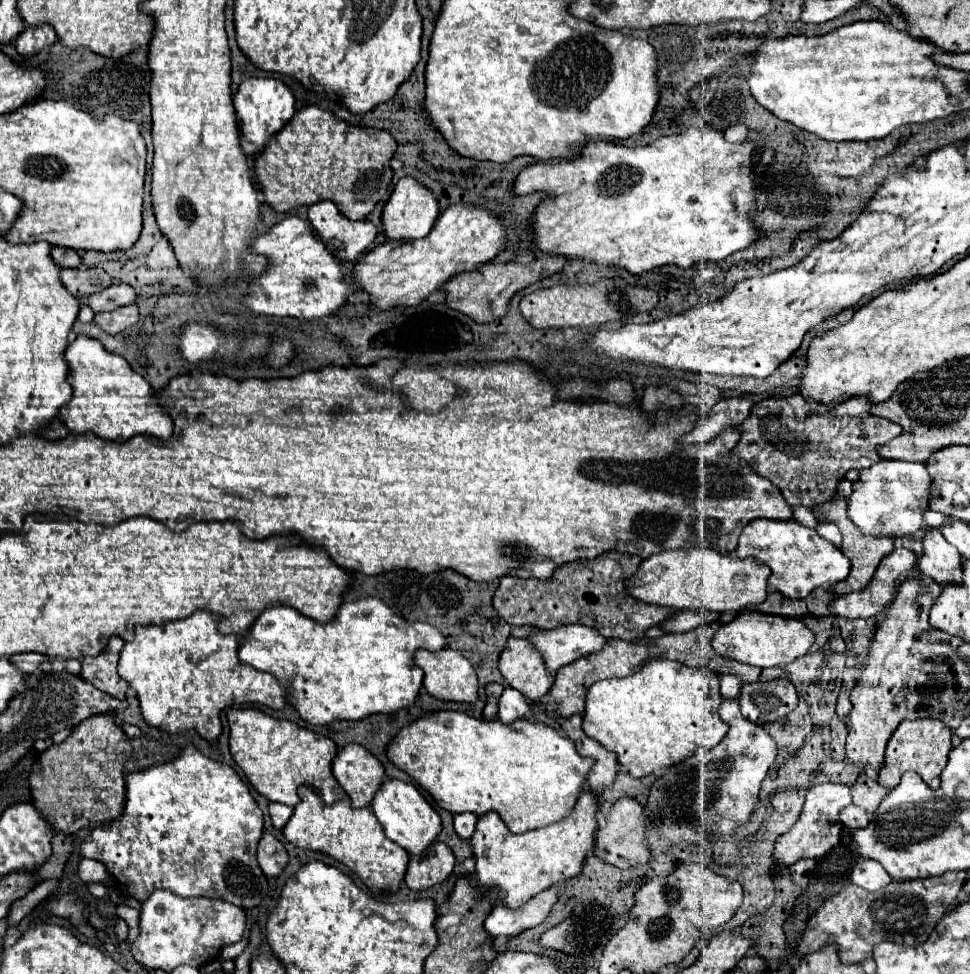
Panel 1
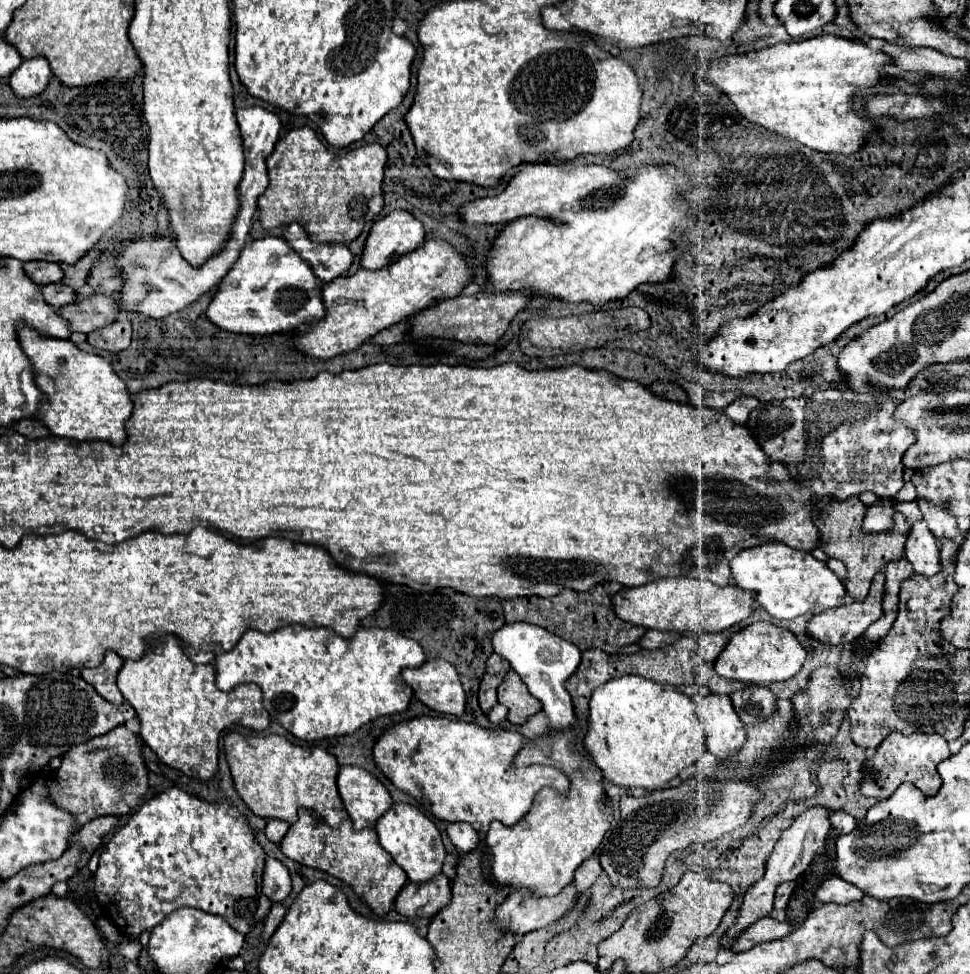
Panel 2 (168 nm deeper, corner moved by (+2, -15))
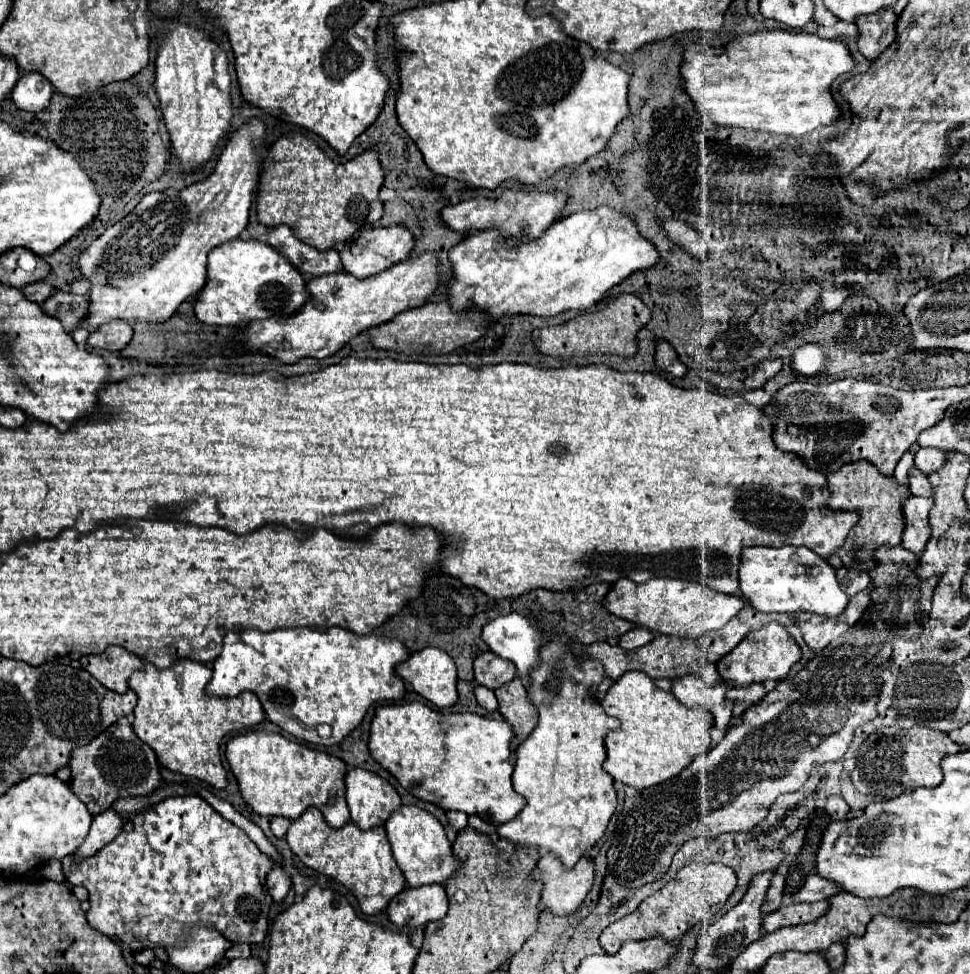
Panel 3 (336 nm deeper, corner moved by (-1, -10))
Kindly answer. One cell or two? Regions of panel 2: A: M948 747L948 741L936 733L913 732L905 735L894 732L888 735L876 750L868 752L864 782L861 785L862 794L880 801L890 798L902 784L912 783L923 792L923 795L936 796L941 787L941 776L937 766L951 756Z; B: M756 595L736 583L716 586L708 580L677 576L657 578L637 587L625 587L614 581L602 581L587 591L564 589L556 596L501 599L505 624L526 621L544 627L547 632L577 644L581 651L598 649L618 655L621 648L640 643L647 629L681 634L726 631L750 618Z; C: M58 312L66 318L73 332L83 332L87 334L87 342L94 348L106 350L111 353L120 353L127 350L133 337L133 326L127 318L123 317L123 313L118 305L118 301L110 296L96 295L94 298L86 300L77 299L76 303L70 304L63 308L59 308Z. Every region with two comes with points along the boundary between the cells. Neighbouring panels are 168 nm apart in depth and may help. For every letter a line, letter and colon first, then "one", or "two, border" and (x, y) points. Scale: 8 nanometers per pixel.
A: one
B: two, border (625, 587), (612, 597), (614, 611), (625, 621), (641, 625), (646, 629)
C: two, border (123, 317), (108, 323), (104, 327), (94, 329), (87, 334)

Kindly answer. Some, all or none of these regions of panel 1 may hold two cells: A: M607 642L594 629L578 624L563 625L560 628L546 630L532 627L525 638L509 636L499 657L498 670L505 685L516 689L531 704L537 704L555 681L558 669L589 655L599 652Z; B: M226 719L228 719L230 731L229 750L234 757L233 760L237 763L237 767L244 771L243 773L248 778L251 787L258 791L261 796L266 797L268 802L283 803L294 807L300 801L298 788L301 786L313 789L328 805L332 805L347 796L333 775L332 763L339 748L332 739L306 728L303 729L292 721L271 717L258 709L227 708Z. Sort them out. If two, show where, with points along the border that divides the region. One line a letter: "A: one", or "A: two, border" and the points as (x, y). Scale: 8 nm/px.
A: two, border (524, 638), (541, 656), (544, 667), (554, 676)
B: one

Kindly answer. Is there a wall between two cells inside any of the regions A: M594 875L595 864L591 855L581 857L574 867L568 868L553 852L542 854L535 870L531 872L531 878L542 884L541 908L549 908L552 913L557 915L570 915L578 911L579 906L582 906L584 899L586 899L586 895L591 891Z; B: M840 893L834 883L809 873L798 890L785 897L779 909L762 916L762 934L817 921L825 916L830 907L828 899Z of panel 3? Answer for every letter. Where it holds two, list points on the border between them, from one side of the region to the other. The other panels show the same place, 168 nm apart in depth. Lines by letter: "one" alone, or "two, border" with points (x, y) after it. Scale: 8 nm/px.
A: one
B: two, border (827, 899), (806, 901), (785, 903)

